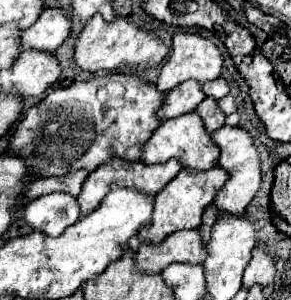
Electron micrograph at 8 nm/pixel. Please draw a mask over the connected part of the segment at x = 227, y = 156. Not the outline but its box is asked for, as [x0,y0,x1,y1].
[211,125,261,219]

